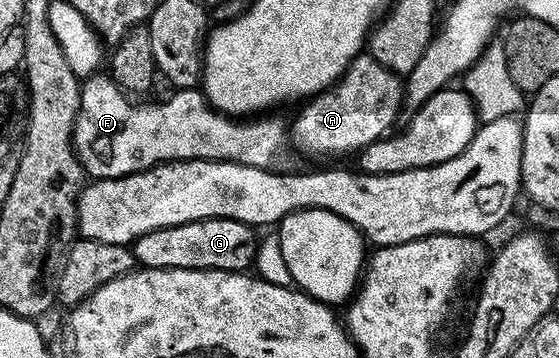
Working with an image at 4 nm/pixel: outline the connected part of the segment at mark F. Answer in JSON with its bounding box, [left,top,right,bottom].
[73,75,289,179]

